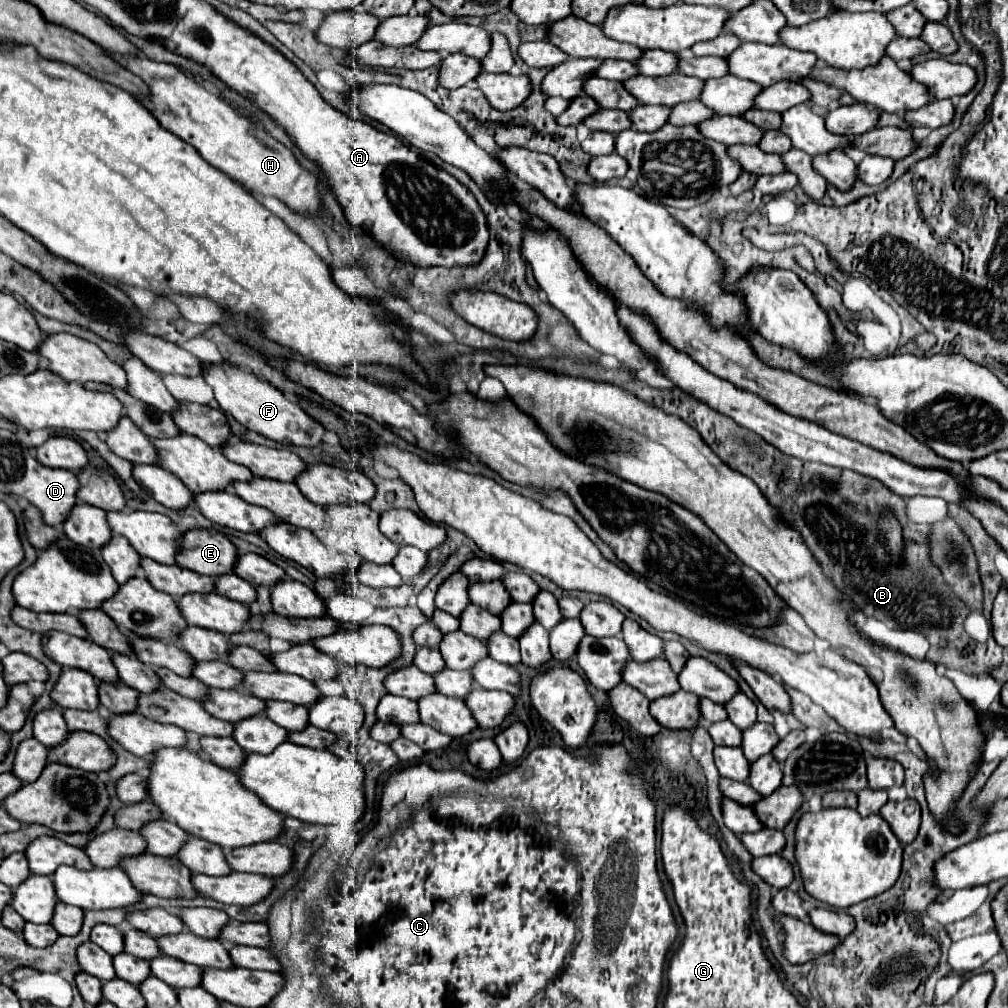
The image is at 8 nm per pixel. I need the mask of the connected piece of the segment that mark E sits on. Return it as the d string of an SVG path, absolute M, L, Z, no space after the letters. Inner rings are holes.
M192 529L182 535L182 553L178 565L200 575L220 577L232 573L238 559L238 551L232 541L208 529Z

